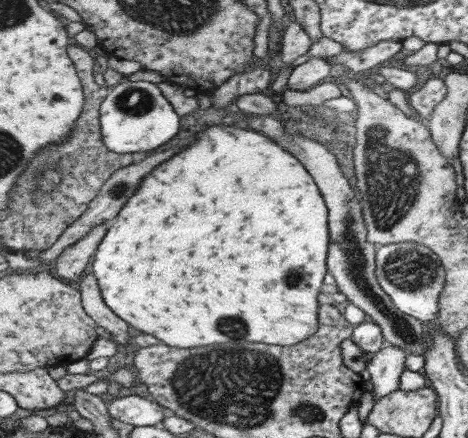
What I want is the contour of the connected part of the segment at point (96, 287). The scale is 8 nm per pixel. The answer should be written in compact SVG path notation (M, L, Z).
M92 274L84 275L80 280L80 291L82 291L82 303L86 313L94 318L96 322L108 333L112 334L111 340L116 346L124 346L130 341L130 326L123 318L116 315L108 305L101 292L98 278Z

